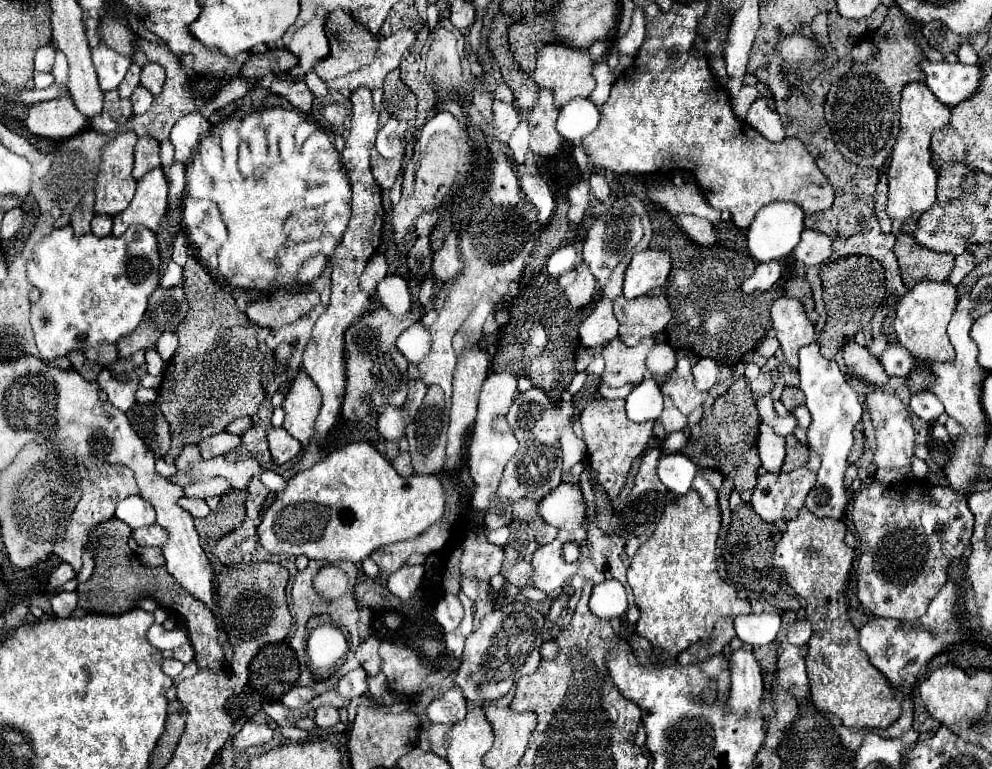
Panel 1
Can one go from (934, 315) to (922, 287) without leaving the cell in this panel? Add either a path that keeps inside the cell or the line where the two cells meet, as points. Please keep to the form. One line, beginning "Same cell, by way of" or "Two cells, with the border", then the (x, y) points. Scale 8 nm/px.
Same cell, by way of (937, 309)

